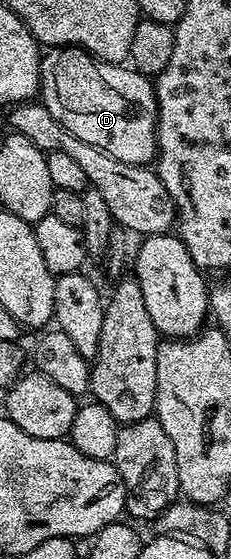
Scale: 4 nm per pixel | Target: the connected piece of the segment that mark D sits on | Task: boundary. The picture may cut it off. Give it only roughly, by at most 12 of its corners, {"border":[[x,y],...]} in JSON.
{"border":[[80,47],[41,57],[40,102],[124,163],[157,157],[157,93]]}

